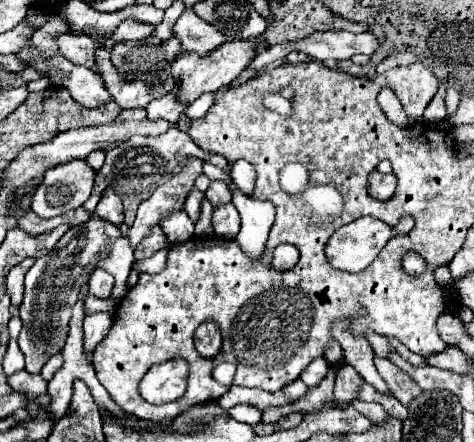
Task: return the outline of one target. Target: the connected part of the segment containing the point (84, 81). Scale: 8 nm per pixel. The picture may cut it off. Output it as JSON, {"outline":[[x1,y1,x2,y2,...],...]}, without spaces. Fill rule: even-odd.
{"outline":[[56,54,50,60,32,62,32,68,48,70,50,82,54,82,56,86,68,88,72,98,86,108,98,108,112,100,112,96,104,88,102,78,96,72,92,72,84,66,72,64,62,54]]}

